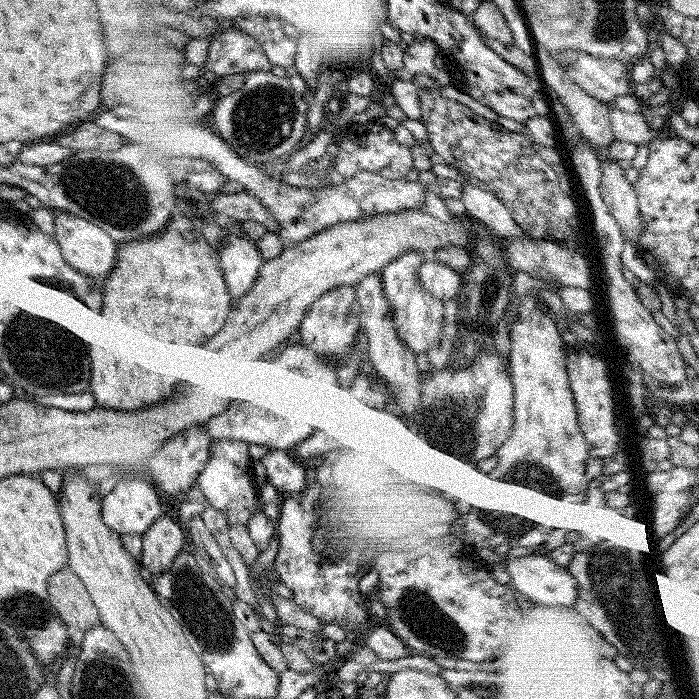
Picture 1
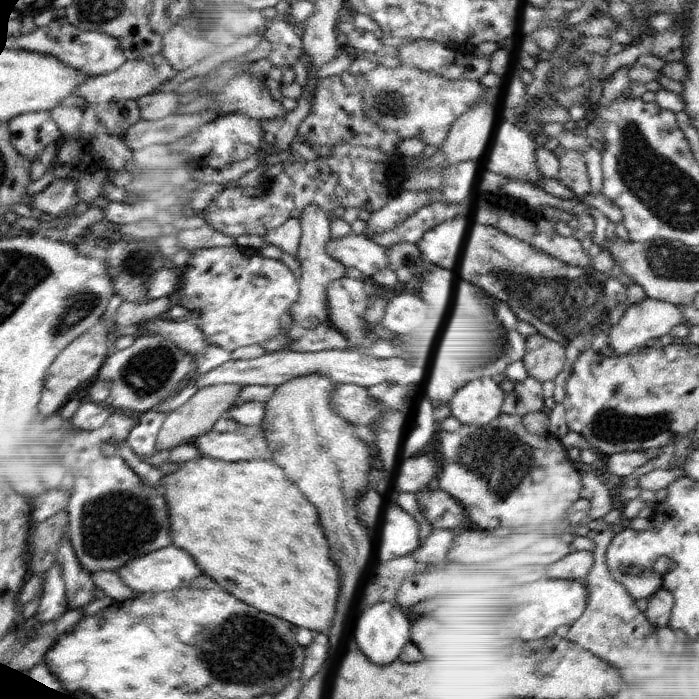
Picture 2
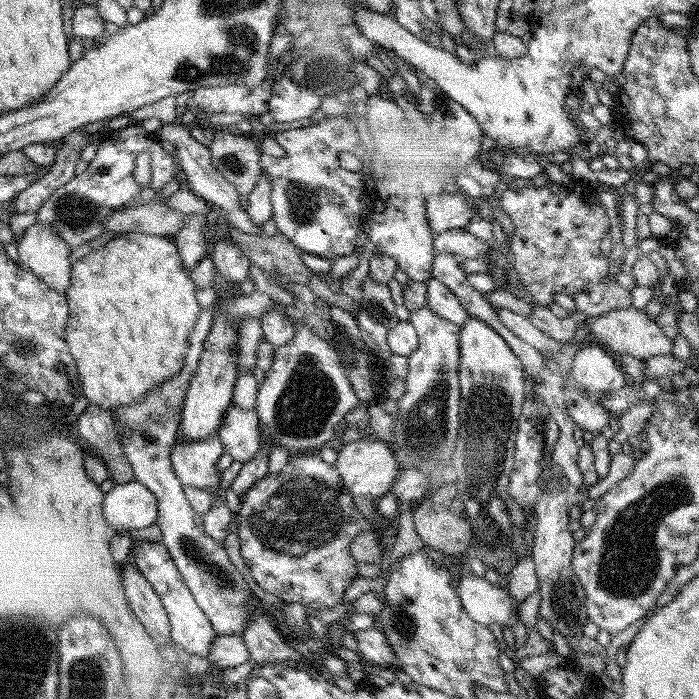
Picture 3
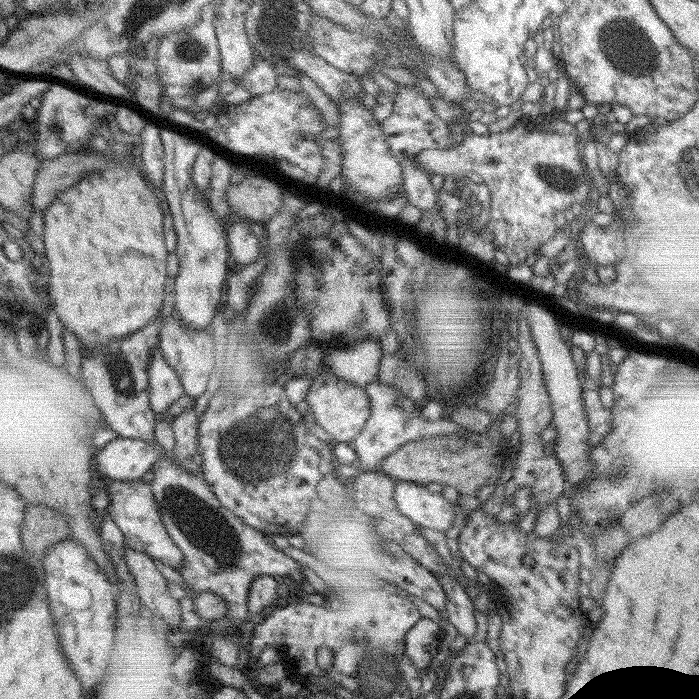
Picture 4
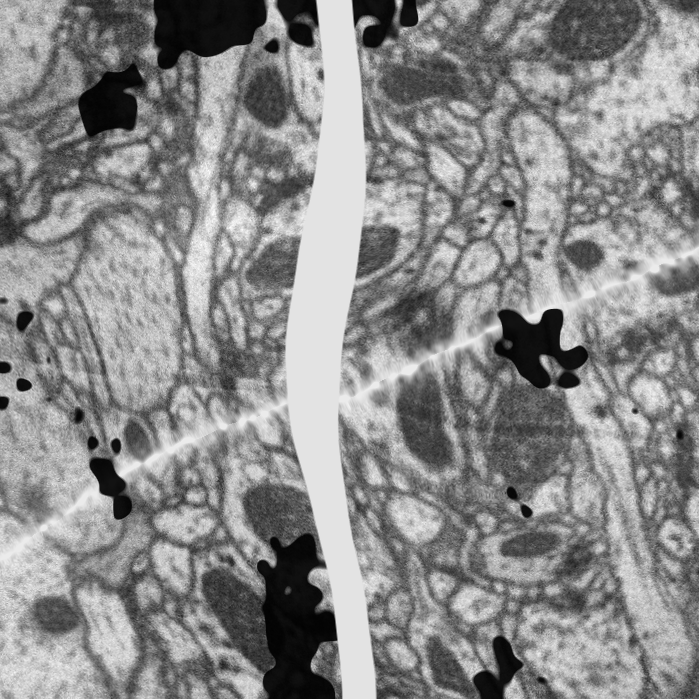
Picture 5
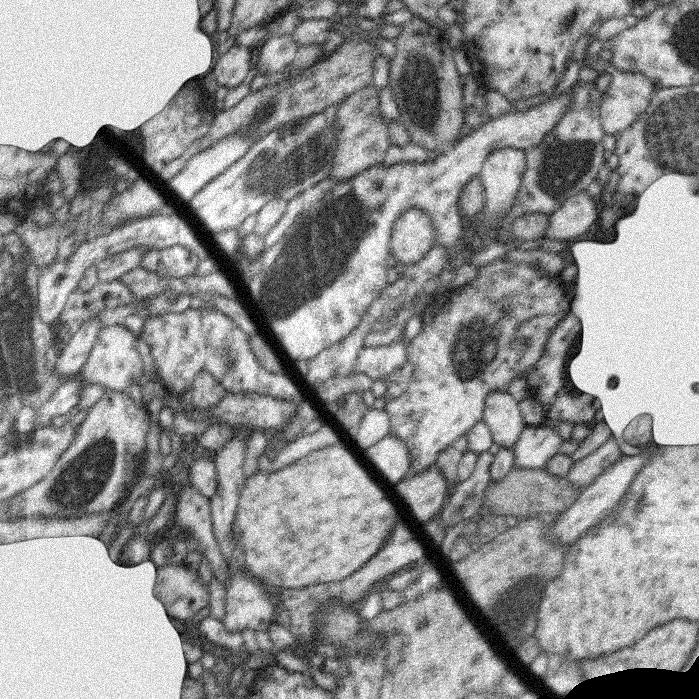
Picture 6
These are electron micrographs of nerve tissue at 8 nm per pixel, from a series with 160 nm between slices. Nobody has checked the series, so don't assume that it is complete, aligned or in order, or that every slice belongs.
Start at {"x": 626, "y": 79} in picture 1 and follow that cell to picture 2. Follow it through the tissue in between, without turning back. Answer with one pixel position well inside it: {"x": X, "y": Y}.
{"x": 244, "y": 23}

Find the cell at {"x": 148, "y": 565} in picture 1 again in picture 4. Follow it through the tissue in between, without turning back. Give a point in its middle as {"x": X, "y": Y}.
{"x": 158, "y": 602}

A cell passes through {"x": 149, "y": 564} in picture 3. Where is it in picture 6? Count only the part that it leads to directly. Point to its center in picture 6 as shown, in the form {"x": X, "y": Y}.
{"x": 537, "y": 445}

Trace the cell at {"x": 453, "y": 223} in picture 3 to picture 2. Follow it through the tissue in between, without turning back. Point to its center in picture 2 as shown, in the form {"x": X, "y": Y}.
{"x": 312, "y": 333}

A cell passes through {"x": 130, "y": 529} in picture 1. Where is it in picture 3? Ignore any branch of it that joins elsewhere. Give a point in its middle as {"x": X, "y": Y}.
{"x": 133, "y": 507}

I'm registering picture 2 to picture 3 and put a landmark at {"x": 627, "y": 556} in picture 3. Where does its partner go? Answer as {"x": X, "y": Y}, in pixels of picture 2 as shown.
{"x": 663, "y": 183}

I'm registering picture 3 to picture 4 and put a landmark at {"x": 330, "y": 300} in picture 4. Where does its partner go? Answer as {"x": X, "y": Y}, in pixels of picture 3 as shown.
{"x": 350, "y": 376}

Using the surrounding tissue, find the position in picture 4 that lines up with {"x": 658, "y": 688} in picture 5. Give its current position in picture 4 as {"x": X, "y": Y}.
{"x": 606, "y": 592}

